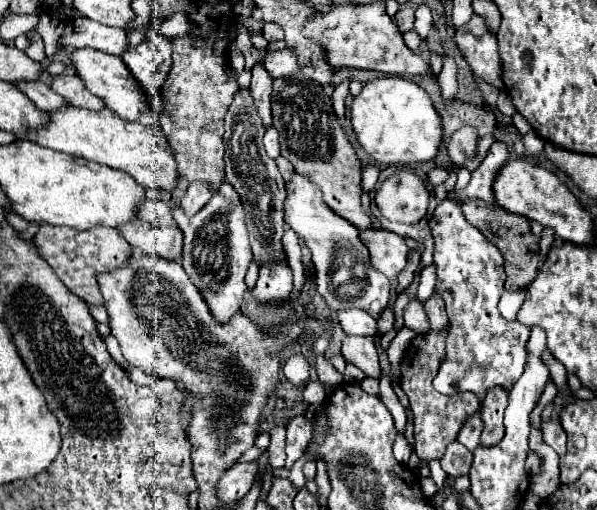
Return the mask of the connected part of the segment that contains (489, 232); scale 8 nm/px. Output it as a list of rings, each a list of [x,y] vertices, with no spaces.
[[[460,199],[458,205],[460,205],[466,221],[470,225],[478,227],[480,233],[492,245],[496,245],[500,249],[500,253],[506,261],[506,265],[504,265],[506,275],[508,275],[506,277],[506,289],[520,289],[520,287],[526,287],[528,283],[532,283],[532,279],[536,277],[536,271],[540,267],[540,249],[538,249],[538,239],[530,231],[530,225],[522,217],[502,209],[500,205],[486,203],[482,199]]]

